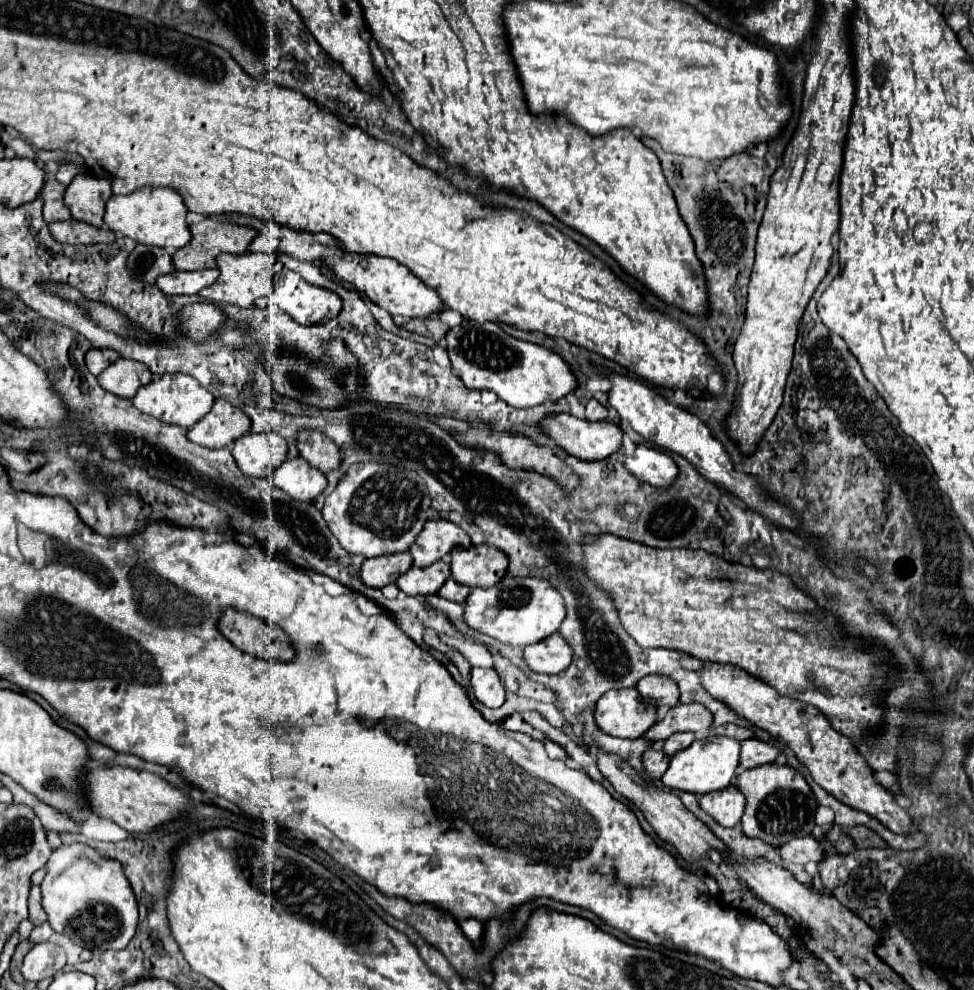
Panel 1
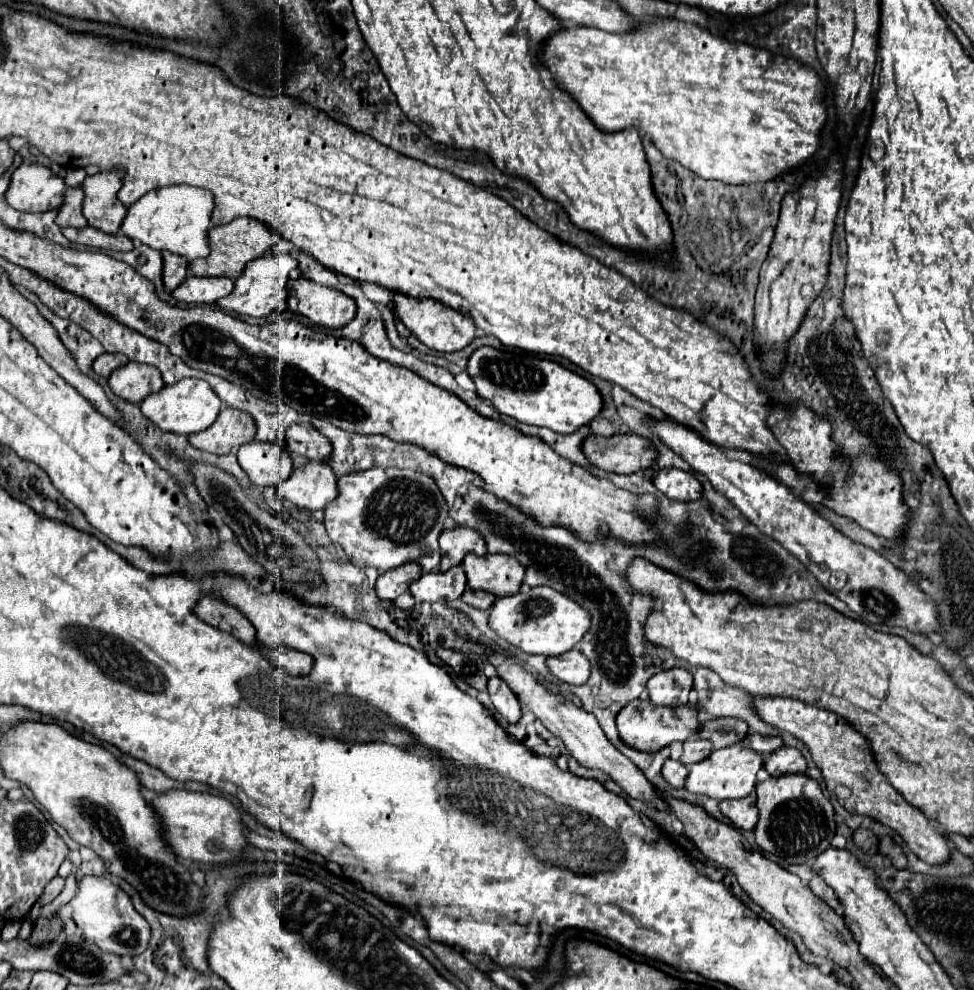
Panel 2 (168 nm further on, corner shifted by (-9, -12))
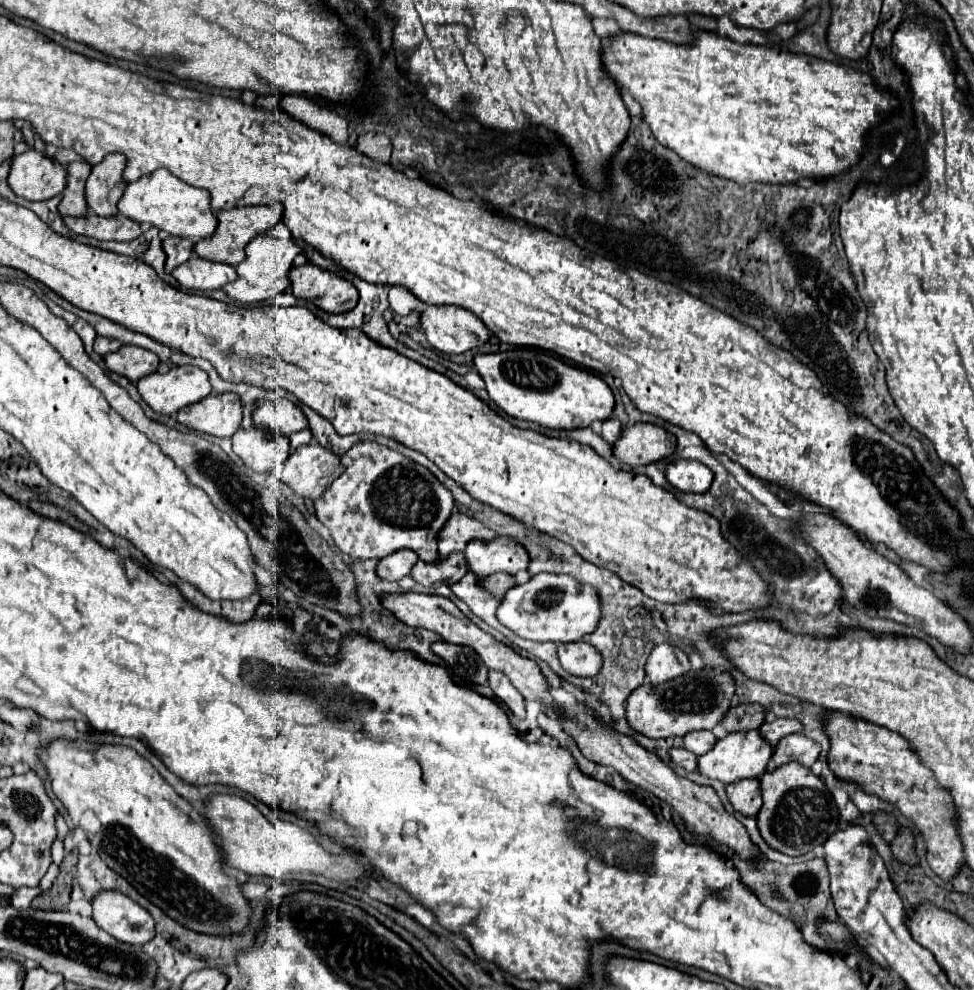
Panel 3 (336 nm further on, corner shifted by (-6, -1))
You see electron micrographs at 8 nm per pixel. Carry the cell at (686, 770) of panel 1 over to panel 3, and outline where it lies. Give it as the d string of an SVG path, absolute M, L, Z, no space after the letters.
M758 730L750 732L732 732L726 738L718 740L716 746L698 758L698 772L706 778L720 780L724 784L732 784L744 778L756 778L766 770L766 762L772 756L772 746L758 734Z

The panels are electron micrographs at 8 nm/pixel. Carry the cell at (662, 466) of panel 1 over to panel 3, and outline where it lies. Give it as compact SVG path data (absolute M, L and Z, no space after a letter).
M670 460L666 466L666 480L682 492L706 492L712 484L712 472L694 460Z

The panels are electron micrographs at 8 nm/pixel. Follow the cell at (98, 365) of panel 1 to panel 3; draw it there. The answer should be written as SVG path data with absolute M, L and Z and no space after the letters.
M96 336L96 342L94 342L94 352L100 354L100 356L106 356L110 352L116 352L122 348L122 342L118 340L112 340L112 338L104 338L104 336Z

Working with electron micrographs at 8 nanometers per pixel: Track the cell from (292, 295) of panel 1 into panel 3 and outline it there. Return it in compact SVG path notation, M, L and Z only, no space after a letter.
M314 264L290 270L292 294L300 300L316 304L324 312L348 312L358 302L358 290L332 272L324 272Z

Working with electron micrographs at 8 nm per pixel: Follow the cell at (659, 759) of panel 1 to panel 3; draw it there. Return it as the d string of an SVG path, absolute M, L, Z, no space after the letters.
M670 748L670 758L674 764L682 766L684 770L694 770L694 760L698 760L692 752L686 748Z

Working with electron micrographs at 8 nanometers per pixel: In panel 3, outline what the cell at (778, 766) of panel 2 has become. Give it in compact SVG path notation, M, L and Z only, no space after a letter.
M790 734L776 744L772 760L776 762L776 766L782 766L786 762L800 762L802 766L810 768L816 762L818 754L820 748L812 740L802 734Z

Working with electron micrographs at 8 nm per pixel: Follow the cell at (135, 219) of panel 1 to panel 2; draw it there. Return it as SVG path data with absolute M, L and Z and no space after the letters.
M173 185L161 187L157 191L145 193L137 203L127 209L127 215L121 223L121 233L129 239L139 239L141 243L159 249L171 251L175 255L183 255L189 261L209 255L209 223L213 211L213 195L205 189L189 187L189 185Z

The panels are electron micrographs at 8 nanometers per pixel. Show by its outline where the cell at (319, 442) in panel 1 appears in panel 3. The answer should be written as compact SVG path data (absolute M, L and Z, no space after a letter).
M278 398L272 402L262 402L254 408L254 426L262 430L266 426L272 434L278 432L282 436L290 436L308 428L308 418L296 404L286 398Z

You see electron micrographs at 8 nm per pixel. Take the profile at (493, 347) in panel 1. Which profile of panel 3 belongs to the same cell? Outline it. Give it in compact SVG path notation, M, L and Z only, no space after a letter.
M534 348L476 354L474 368L484 378L490 400L518 420L530 420L554 430L572 430L590 426L594 420L610 418L614 408L612 390L602 378Z

